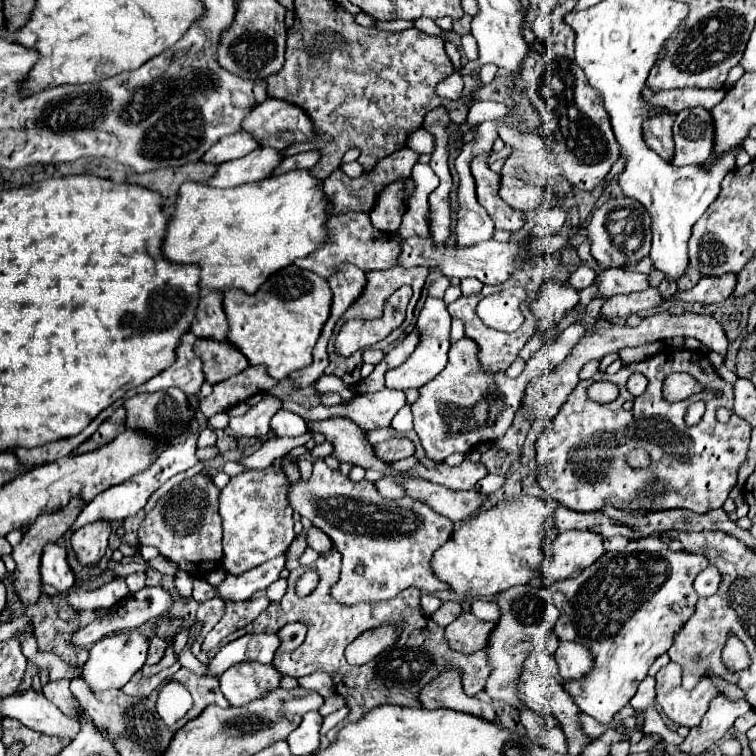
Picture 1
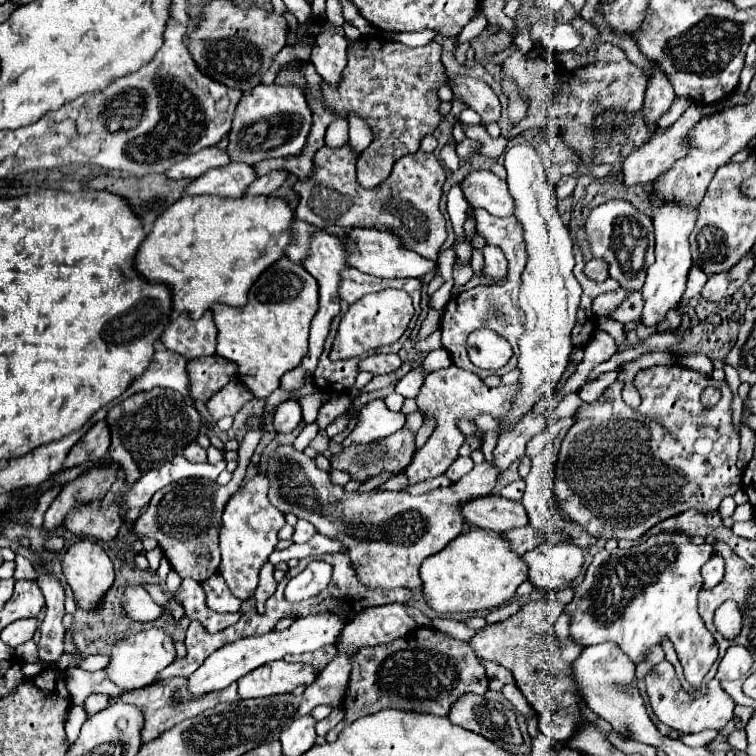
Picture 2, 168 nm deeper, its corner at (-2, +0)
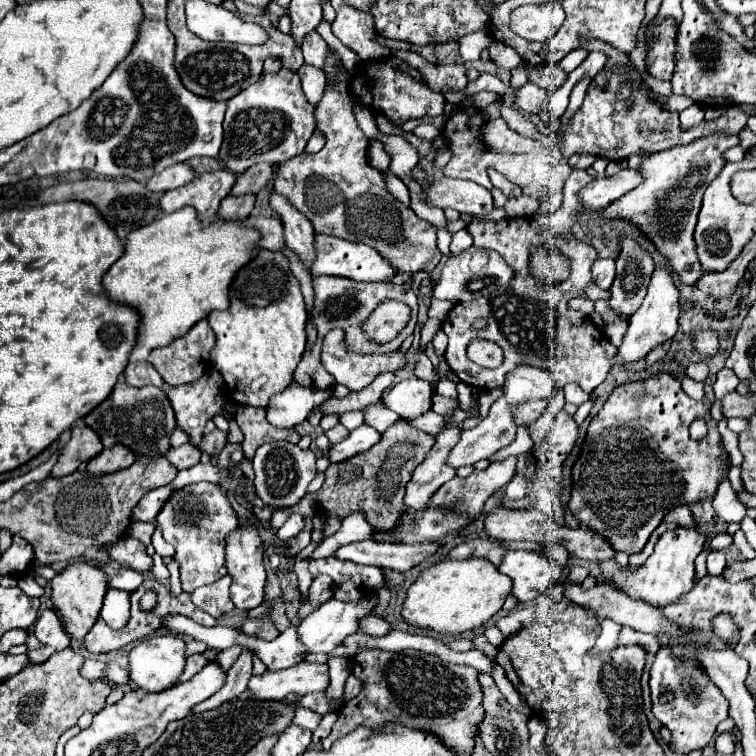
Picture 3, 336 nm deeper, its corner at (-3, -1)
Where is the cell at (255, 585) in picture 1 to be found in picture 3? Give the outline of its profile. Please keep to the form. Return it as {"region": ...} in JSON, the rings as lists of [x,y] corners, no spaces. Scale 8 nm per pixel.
{"region":[[[375,539],[349,543],[339,547],[335,555],[345,561],[355,561],[361,565],[375,565],[379,569],[395,569],[407,571],[419,565],[423,559],[435,555],[439,551],[437,543],[419,543],[419,545],[401,545],[401,543],[379,543]]]}

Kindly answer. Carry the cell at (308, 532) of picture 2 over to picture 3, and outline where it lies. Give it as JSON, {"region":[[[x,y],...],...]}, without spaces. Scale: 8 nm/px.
{"region":[[[291,513],[291,515],[287,517],[287,521],[285,521],[285,525],[277,531],[277,537],[279,537],[281,541],[293,539],[293,535],[297,535],[297,533],[301,531],[301,527],[303,527],[303,517],[301,517],[299,513]]]}

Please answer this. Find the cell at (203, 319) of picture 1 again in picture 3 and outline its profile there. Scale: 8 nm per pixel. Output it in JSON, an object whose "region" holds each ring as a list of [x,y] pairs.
{"region":[[[201,319],[187,335],[175,339],[169,347],[151,351],[147,361],[171,387],[191,383],[209,369],[209,351],[213,349],[213,343],[213,329],[207,319]]]}

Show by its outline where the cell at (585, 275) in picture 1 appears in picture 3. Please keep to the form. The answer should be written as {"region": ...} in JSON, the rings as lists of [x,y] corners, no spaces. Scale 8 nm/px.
{"region":[[[597,259],[593,265],[593,281],[601,289],[609,289],[615,279],[615,259]]]}

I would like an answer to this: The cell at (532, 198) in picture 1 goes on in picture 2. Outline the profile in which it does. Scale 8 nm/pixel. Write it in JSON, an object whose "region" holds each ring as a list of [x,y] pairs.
{"region":[[[478,170],[462,180],[466,200],[476,208],[486,208],[492,216],[510,216],[514,212],[514,198],[508,192],[506,180],[490,170]]]}

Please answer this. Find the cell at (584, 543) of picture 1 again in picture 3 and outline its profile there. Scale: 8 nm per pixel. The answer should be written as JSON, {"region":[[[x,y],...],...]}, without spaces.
{"region":[[[507,551],[499,571],[511,579],[511,595],[519,603],[527,603],[545,593],[547,587],[559,579],[563,567],[553,565],[539,551]]]}

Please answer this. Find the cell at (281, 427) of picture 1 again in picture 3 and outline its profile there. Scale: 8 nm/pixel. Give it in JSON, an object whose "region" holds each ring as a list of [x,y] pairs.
{"region":[[[291,385],[269,399],[265,407],[265,417],[273,427],[295,427],[307,419],[307,415],[313,407],[319,405],[319,401],[327,401],[329,395],[331,389]]]}

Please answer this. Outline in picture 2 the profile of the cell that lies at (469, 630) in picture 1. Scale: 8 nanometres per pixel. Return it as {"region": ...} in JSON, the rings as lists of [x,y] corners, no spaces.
{"region":[[[540,600],[528,602],[518,614],[502,622],[488,624],[486,628],[476,630],[474,638],[470,640],[470,646],[478,658],[494,660],[514,674],[516,686],[540,718],[540,732],[560,744],[574,734],[576,724],[582,720],[582,716],[578,714],[580,692],[576,682],[572,680],[570,666],[572,660],[580,654],[582,644],[574,640],[568,640],[564,644],[558,642],[554,634],[554,622],[548,620],[548,614],[542,610]]]}

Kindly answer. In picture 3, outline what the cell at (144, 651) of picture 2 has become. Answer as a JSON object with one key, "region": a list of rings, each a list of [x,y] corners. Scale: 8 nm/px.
{"region":[[[151,635],[151,639],[141,641],[129,653],[129,677],[133,687],[159,693],[179,683],[179,677],[185,669],[185,641],[175,635]]]}

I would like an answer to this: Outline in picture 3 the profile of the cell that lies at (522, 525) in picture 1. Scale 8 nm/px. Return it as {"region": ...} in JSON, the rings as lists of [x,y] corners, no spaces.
{"region":[[[485,559],[441,561],[425,569],[407,589],[401,617],[417,629],[431,629],[439,635],[459,635],[483,627],[501,607],[511,591],[509,579]]]}

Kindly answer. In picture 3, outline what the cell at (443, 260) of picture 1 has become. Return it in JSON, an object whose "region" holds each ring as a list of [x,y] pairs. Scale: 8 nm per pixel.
{"region":[[[317,233],[313,239],[313,247],[315,247],[315,259],[309,269],[311,277],[337,275],[337,277],[349,277],[355,281],[385,281],[395,275],[393,267],[389,267],[389,263],[385,263],[385,259],[377,255],[377,251],[371,251],[371,247],[365,247],[363,243],[349,243],[345,239]]]}

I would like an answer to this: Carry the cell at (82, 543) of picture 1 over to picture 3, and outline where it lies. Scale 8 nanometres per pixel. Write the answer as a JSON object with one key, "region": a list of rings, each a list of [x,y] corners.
{"region":[[[85,561],[69,565],[67,569],[63,569],[61,573],[57,573],[51,579],[53,611],[59,615],[59,619],[63,623],[63,629],[71,639],[81,641],[89,633],[89,629],[93,627],[93,623],[99,617],[105,591],[107,591],[107,575],[103,573],[101,567],[85,563]]]}

